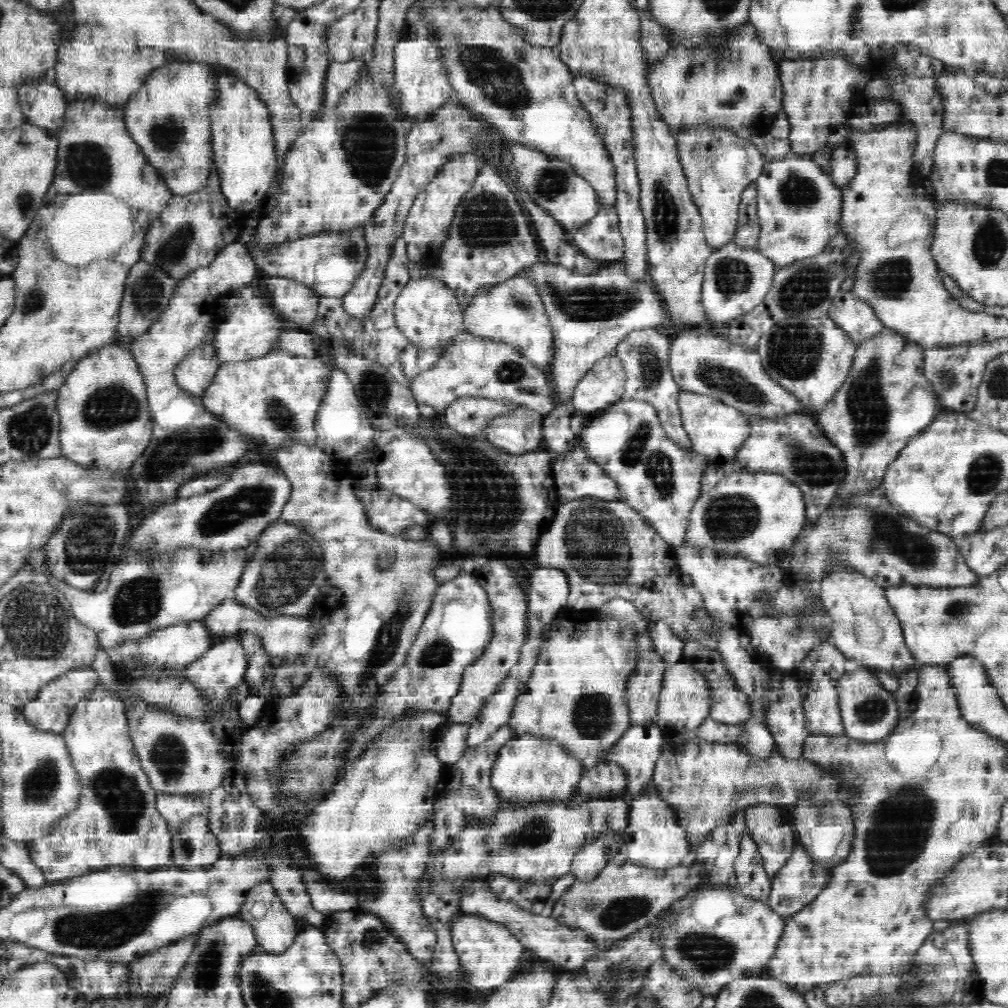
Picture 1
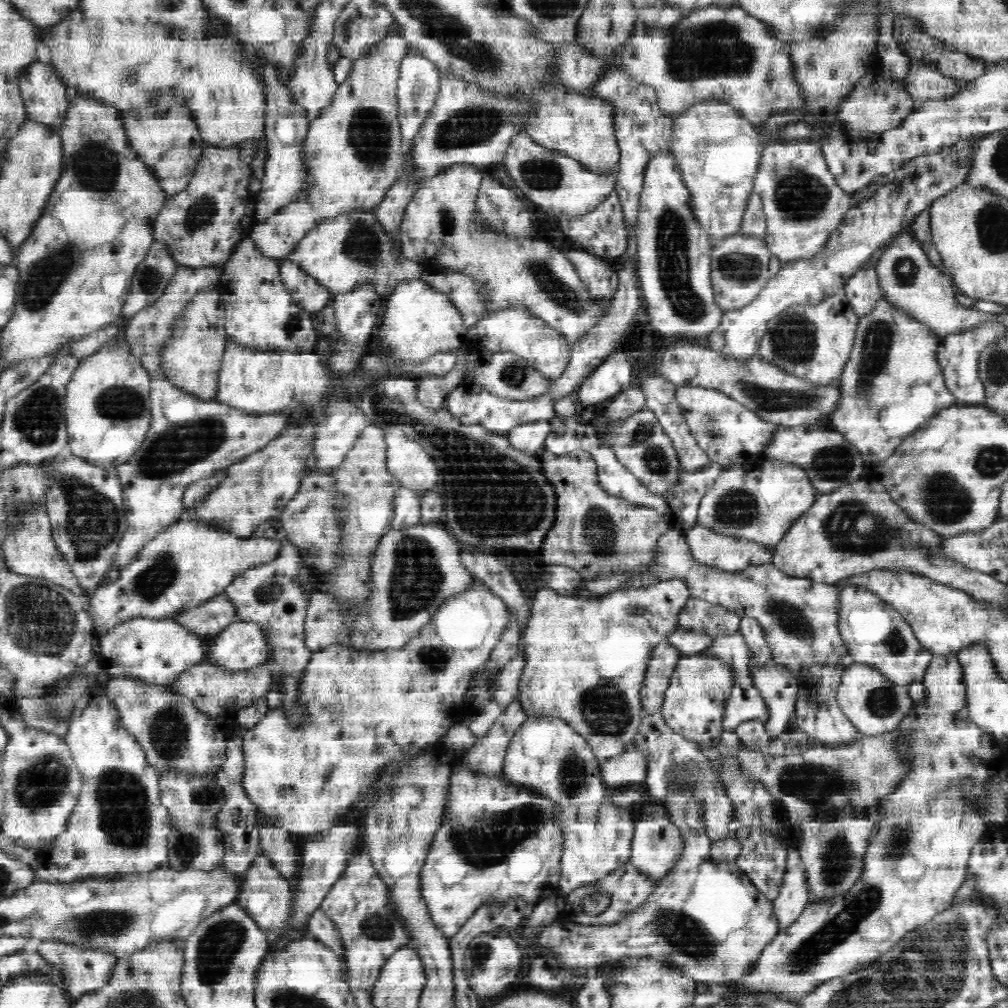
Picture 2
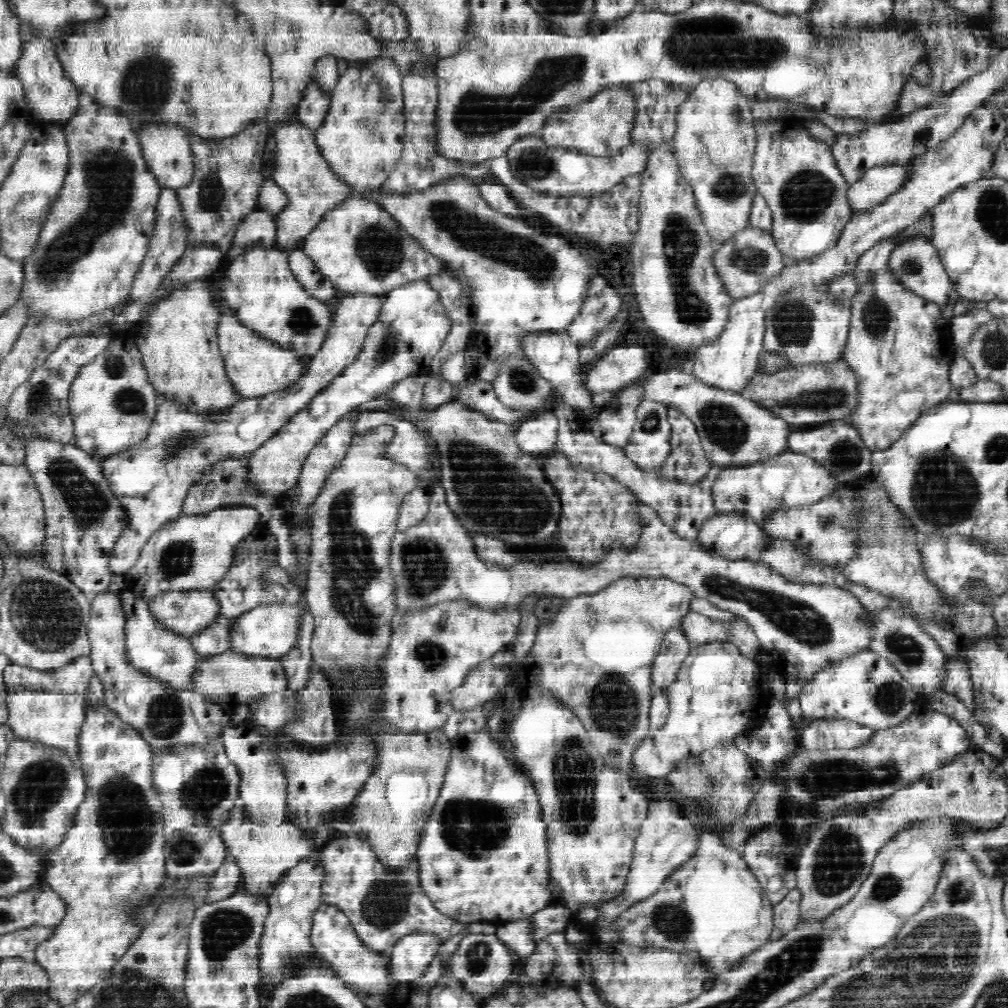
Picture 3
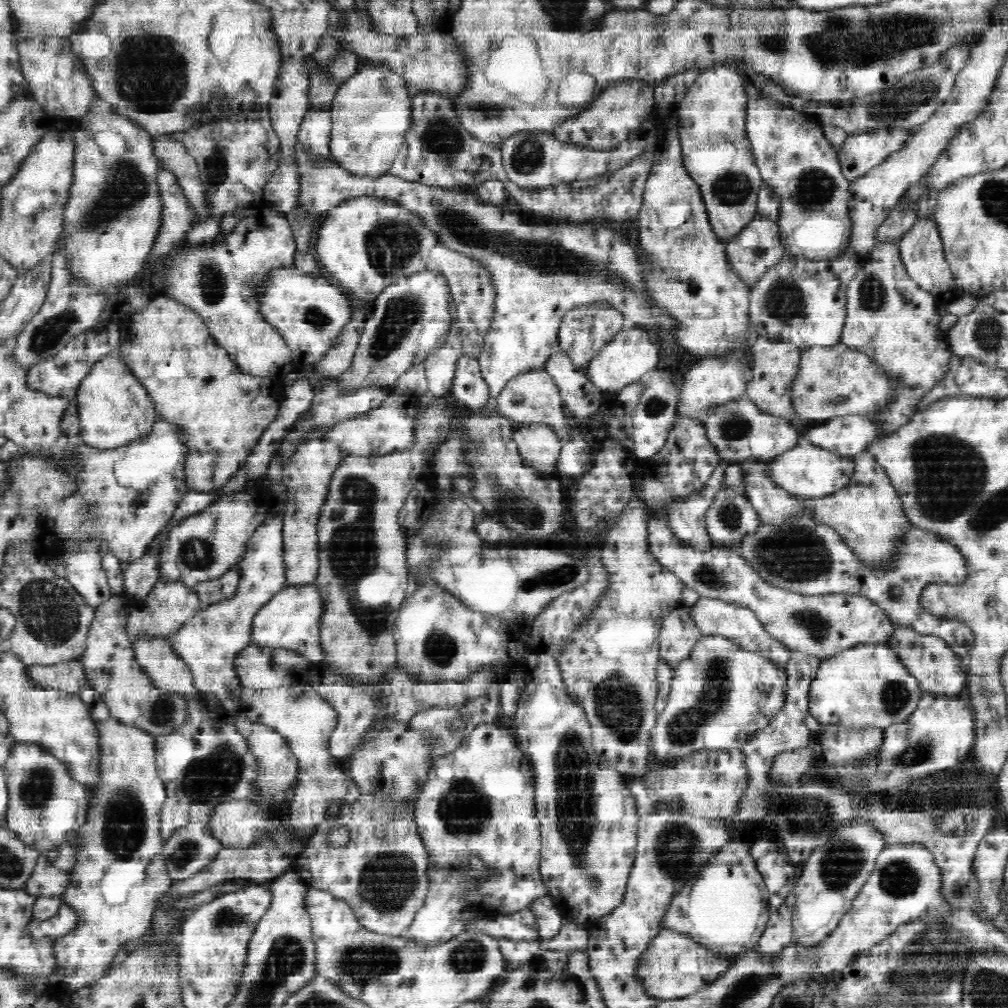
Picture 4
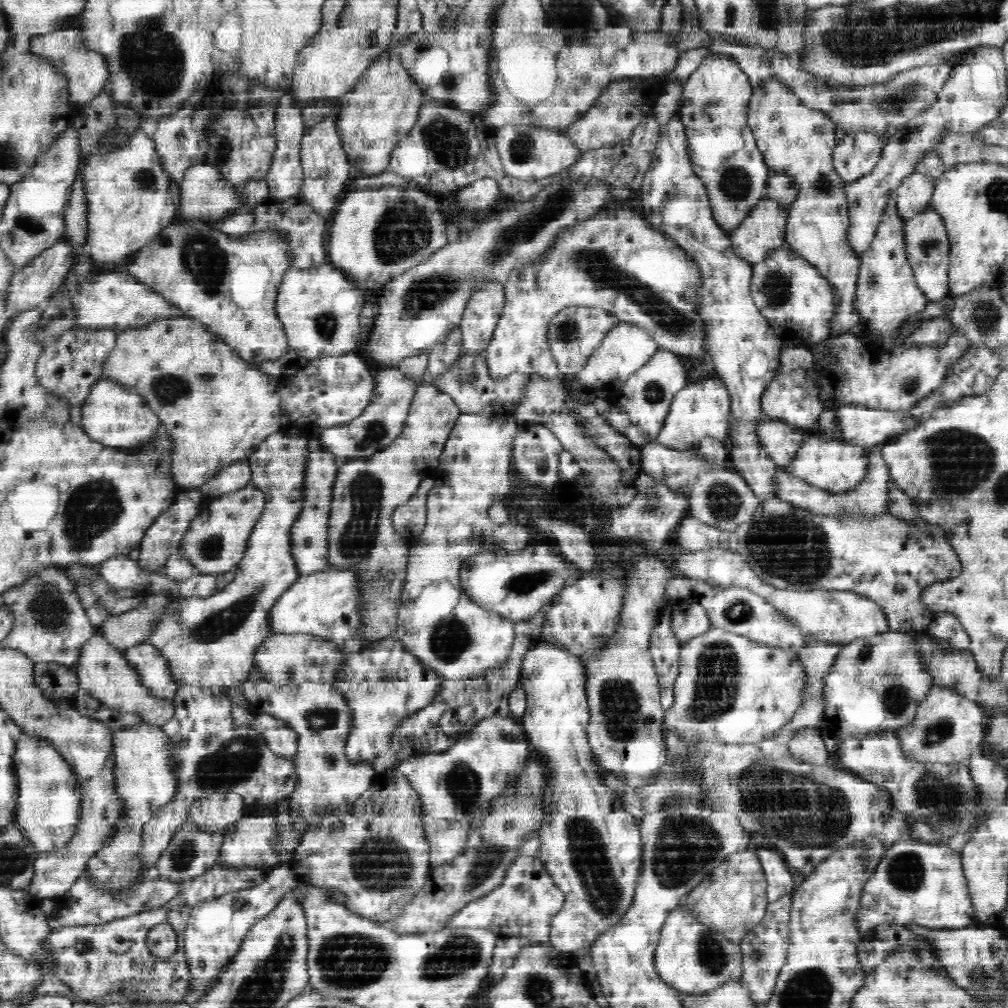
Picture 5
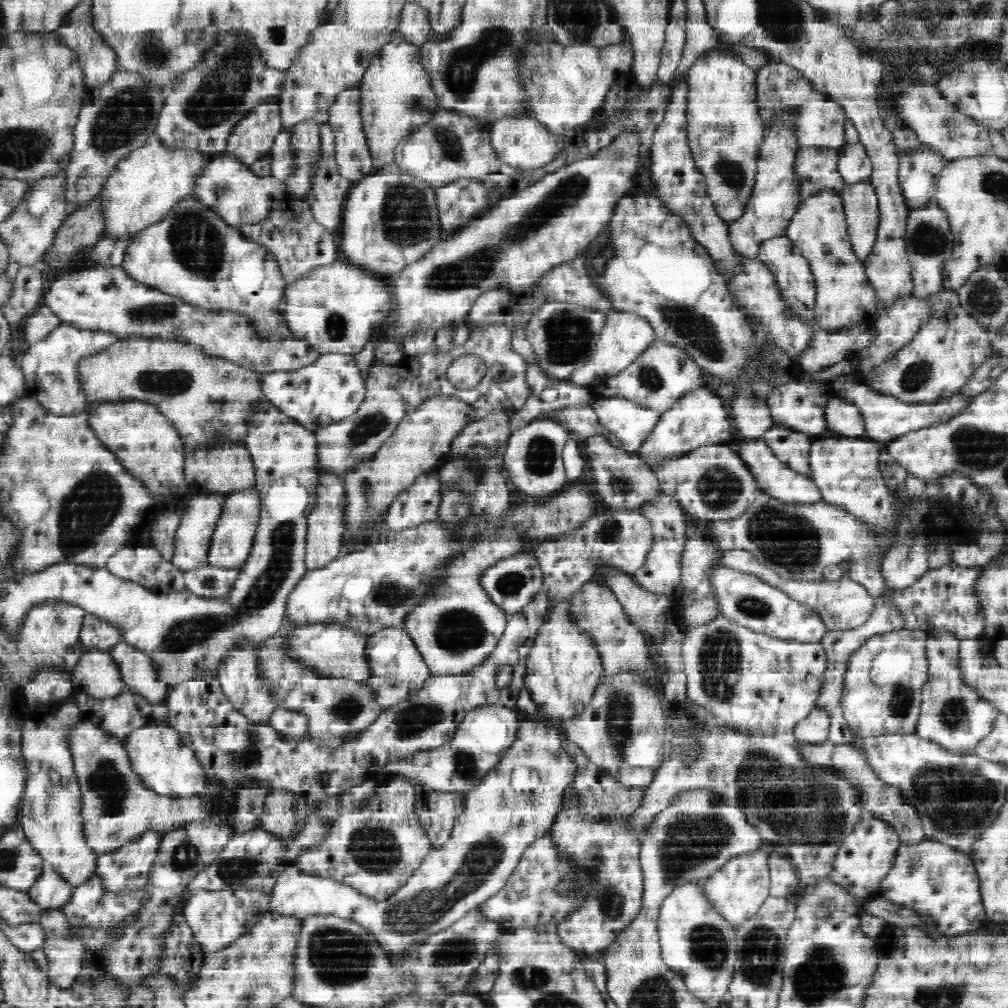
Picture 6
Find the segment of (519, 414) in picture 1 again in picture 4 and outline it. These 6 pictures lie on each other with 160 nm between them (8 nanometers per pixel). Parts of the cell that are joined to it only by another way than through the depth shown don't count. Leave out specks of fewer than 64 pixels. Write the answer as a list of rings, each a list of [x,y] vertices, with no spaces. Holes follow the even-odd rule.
[[[544,423],[518,424],[513,434],[513,441],[517,444],[519,454],[530,466],[540,472],[550,472],[556,468],[558,454],[562,448],[562,440],[558,438],[552,428]]]

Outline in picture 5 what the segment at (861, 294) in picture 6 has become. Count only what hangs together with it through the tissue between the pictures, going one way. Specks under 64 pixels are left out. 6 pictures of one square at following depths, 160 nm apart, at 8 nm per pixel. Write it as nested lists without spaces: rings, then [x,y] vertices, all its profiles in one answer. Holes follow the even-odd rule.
[[[770,74],[753,87],[748,122],[767,166],[774,174],[791,174],[800,187],[798,198],[788,206],[785,244],[813,264],[832,291],[829,335],[852,334],[863,322],[858,307],[861,260],[848,240],[846,182],[832,168],[837,124],[819,107],[805,106],[780,74]]]

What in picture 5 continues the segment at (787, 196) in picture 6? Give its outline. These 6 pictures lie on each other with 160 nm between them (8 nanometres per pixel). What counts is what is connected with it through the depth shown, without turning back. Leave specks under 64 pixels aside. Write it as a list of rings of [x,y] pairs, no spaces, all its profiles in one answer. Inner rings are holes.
[[[766,191],[748,216],[729,233],[736,254],[755,264],[764,260],[768,250],[785,244],[788,206]]]

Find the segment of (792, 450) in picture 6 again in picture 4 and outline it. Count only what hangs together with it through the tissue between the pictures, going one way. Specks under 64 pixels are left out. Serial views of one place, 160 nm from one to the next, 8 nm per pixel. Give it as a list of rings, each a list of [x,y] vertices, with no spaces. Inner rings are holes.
[[[745,397],[714,408],[702,420],[702,424],[707,430],[707,437],[720,454],[720,461],[728,462],[728,465],[732,462],[739,465],[750,460],[771,462],[774,458],[780,457],[780,454],[794,449],[800,438],[796,428],[792,426],[794,423],[786,421],[784,417],[763,412]]]

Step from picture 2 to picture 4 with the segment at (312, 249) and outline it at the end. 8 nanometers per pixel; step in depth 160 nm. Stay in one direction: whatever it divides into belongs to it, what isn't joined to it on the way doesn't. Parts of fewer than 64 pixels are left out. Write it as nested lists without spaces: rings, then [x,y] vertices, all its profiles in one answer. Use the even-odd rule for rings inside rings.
[[[376,195],[359,196],[341,202],[327,211],[320,221],[314,238],[314,256],[317,257],[323,272],[340,282],[340,286],[354,294],[356,298],[369,302],[373,302],[382,290],[400,278],[406,278],[426,268],[440,271],[447,279],[447,285],[452,291],[456,305],[454,312],[456,325],[460,328],[463,338],[463,353],[477,359],[484,349],[484,340],[492,322],[495,321],[496,290],[490,271],[475,260],[452,250],[424,223],[420,215],[396,203],[394,199],[380,198]]]

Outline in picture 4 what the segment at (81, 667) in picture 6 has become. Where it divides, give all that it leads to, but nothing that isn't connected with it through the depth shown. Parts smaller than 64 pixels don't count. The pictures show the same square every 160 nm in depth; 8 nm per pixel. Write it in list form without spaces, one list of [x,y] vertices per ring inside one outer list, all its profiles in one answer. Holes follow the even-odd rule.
[[[122,594],[113,595],[108,602],[97,606],[89,626],[84,654],[78,660],[84,665],[86,685],[100,692],[112,717],[156,736],[166,735],[177,730],[187,717],[187,696],[157,689],[140,668],[132,641],[125,634],[125,622],[131,609]]]

